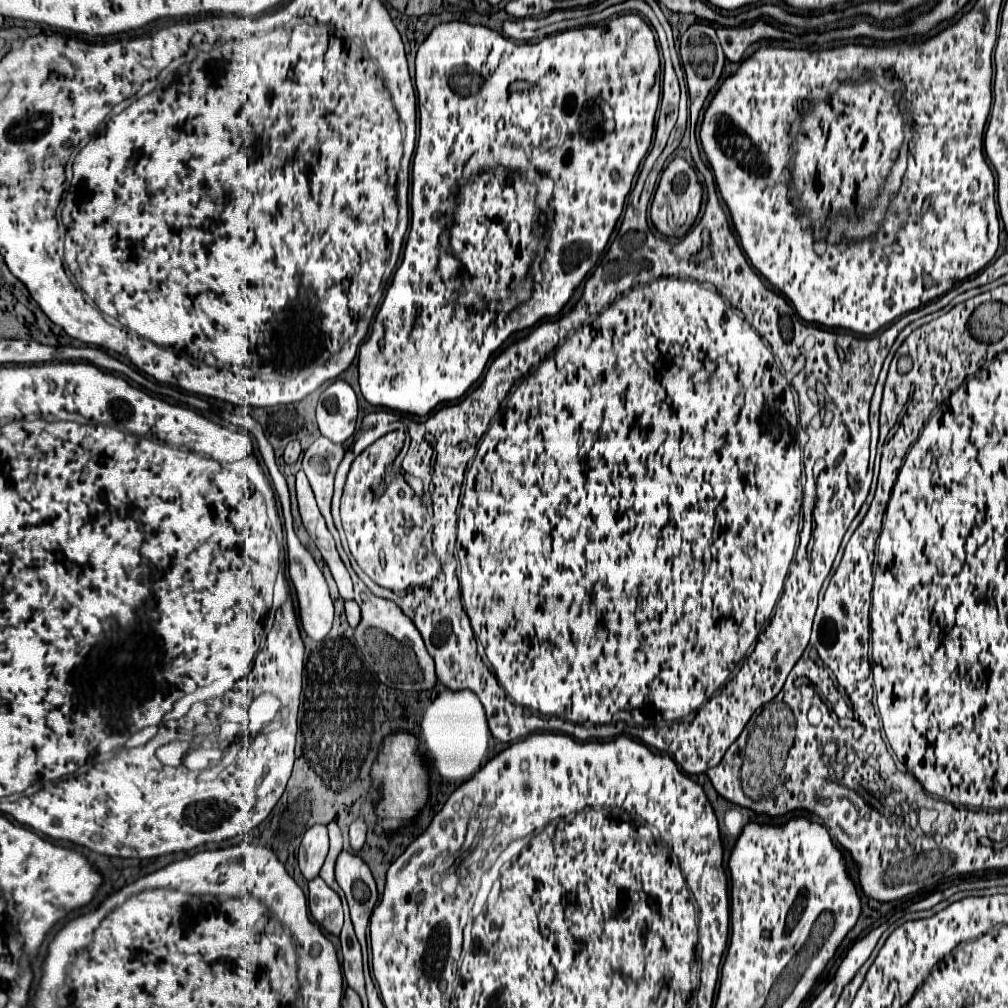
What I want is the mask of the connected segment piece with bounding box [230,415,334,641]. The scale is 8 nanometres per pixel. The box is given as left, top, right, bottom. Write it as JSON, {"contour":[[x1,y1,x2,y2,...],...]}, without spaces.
{"contour":[[230,415,230,419,238,419,242,421,242,427,246,427,254,437,256,437,256,443,258,443,258,449,264,457,264,463,268,469,270,469,270,477,272,477,273,487,276,487,276,494,279,498,279,502,282,507,282,516,284,523,284,530,286,534,287,546,288,546,288,571,290,571,290,579,296,587,296,595,298,595,298,607,300,607,300,621,302,621,302,627,306,631,308,637,312,637,314,641,320,641,324,639,328,633,330,633,330,627,332,627,332,619,334,619,334,605,332,605,332,599,330,593,328,593,328,585,326,585,326,579,320,571,320,567,316,565,314,557,302,547,302,543,294,531,293,517,291,514,290,492,284,475,279,471,275,460,274,450,267,438,264,437,264,431,262,431,262,425,258,421,254,421,252,417,238,417,238,415]]}

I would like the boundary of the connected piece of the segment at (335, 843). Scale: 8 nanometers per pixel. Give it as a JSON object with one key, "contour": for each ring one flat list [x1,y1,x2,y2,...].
{"contour":[[336,821,328,823,328,831,330,831,330,853,328,853,326,859,336,859,336,857,340,855,340,851,342,851,342,843,344,843,342,831,340,831,340,827,336,825]]}

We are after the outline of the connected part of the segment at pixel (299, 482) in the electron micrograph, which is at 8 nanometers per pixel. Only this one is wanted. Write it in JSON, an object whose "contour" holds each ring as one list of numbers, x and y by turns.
{"contour":[[298,471,296,475,296,495,298,495,298,505,300,505,300,515,302,515,302,523,308,531,308,535,314,539,316,547,320,549,326,565,330,567,332,571,332,577,334,581,338,583,338,589,340,589,340,595,344,601,348,599,354,599,354,591,352,591,352,579,350,579,350,573,348,569,344,567,338,551,336,551,336,543,334,543,334,537,330,535,328,527,326,527,326,521,316,505,316,499,314,499,314,493,312,493,312,487,304,475,304,471]]}

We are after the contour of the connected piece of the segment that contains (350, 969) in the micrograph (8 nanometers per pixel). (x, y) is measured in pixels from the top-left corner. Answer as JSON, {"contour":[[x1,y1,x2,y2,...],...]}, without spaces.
{"contour":[[350,923,344,925,340,933,342,941,342,969,348,987,352,987,364,1001,366,1007,366,991,364,991,364,973,362,973,362,953,360,953,360,943,354,935,354,929]]}

